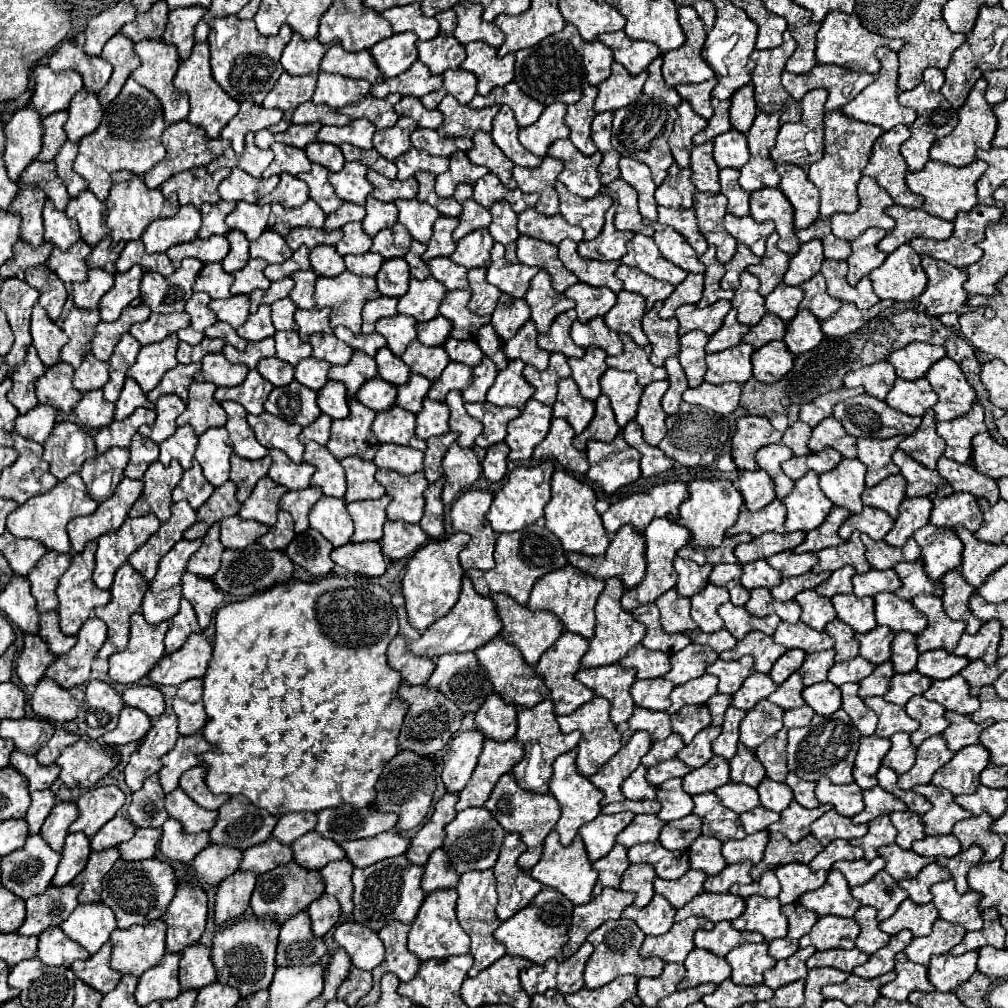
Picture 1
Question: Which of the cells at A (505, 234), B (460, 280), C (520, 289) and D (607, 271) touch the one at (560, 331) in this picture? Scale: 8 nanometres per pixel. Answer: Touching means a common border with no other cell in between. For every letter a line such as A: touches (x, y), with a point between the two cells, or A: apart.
A: apart
B: apart
C: apart
D: apart

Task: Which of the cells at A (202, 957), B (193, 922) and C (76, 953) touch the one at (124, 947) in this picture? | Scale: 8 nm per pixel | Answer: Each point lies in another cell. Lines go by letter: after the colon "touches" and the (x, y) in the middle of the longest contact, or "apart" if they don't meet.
A: apart
B: touches (165, 934)
C: apart

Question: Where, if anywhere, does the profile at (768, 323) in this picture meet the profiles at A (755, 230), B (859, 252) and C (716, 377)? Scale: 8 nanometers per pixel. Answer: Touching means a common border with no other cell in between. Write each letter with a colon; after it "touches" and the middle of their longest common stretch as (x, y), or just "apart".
A: apart
B: apart
C: touches (750, 344)

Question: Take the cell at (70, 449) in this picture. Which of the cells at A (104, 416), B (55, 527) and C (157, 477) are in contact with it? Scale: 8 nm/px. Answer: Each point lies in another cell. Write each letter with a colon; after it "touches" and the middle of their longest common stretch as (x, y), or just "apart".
A: touches (83, 426)
B: touches (68, 475)
C: apart

